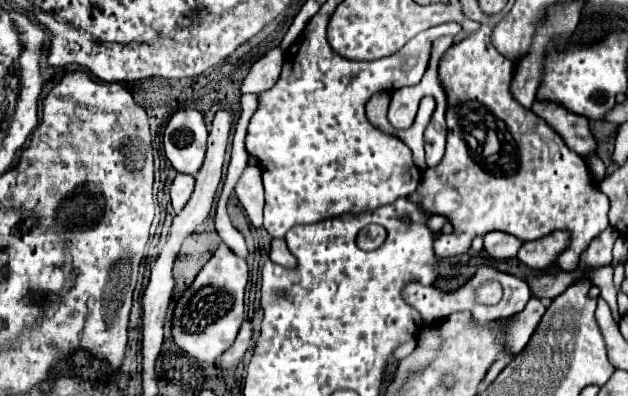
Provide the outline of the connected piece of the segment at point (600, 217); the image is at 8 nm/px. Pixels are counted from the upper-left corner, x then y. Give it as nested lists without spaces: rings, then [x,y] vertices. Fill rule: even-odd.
[[[480,28],[478,32],[464,38],[460,44],[450,46],[444,58],[440,60],[440,78],[448,94],[446,154],[436,168],[428,168],[424,172],[420,186],[408,198],[422,206],[426,212],[442,214],[452,222],[454,234],[446,236],[440,233],[434,242],[434,251],[439,257],[452,257],[468,252],[472,238],[484,236],[490,230],[502,230],[528,242],[542,238],[552,230],[566,228],[572,234],[572,244],[570,250],[566,250],[556,260],[556,267],[565,272],[572,272],[579,264],[580,252],[586,250],[586,246],[609,226],[610,201],[590,184],[590,174],[586,170],[584,160],[564,144],[560,134],[542,118],[538,118],[532,110],[516,102],[516,98],[510,92],[514,64],[494,48],[490,34],[492,28]],[[474,126],[480,130],[494,130],[500,140],[500,152],[492,156],[482,156],[482,144],[472,136]]]

